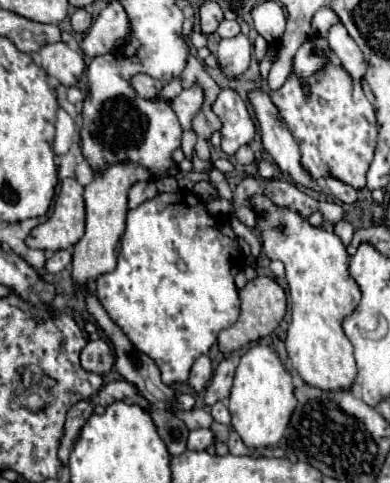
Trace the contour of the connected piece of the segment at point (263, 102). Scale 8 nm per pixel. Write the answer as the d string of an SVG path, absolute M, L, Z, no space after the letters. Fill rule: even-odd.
M256 87L248 93L248 103L252 105L256 121L260 125L262 145L272 155L274 163L284 173L288 173L296 183L320 191L320 185L302 169L300 149L298 149L294 137L288 133L282 117L278 115L278 109L270 101L270 95L266 91L262 91L260 87Z

